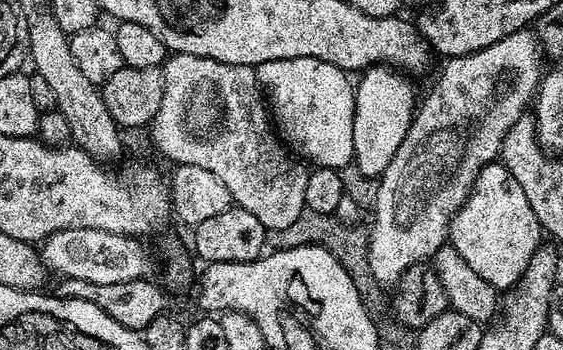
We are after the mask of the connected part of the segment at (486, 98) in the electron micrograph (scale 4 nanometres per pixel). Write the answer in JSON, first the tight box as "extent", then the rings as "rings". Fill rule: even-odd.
{"extent":[369,28,542,284],"rings":[[[525,28],[514,32],[510,36],[506,36],[502,40],[498,40],[494,44],[490,44],[486,48],[482,48],[473,54],[467,54],[461,58],[449,58],[443,64],[444,71],[440,74],[440,79],[432,86],[432,91],[415,107],[415,113],[412,116],[412,122],[409,124],[409,130],[406,132],[405,139],[402,140],[401,146],[397,152],[394,153],[393,159],[384,170],[383,174],[375,183],[376,186],[376,219],[370,225],[369,236],[369,262],[370,268],[376,281],[380,284],[385,282],[392,282],[392,284],[399,283],[401,274],[409,270],[416,262],[424,262],[431,259],[432,255],[436,253],[439,246],[445,245],[450,238],[450,227],[452,224],[452,217],[454,217],[461,208],[464,207],[464,201],[468,199],[472,192],[472,186],[476,183],[478,172],[482,172],[482,168],[487,162],[495,162],[500,157],[500,149],[502,148],[502,140],[506,136],[506,132],[510,132],[510,128],[519,120],[525,117],[527,108],[535,99],[537,90],[540,89],[540,80],[542,77],[542,69],[540,70],[540,58],[542,59],[542,47],[539,37],[535,33],[531,34],[531,29]]]}

